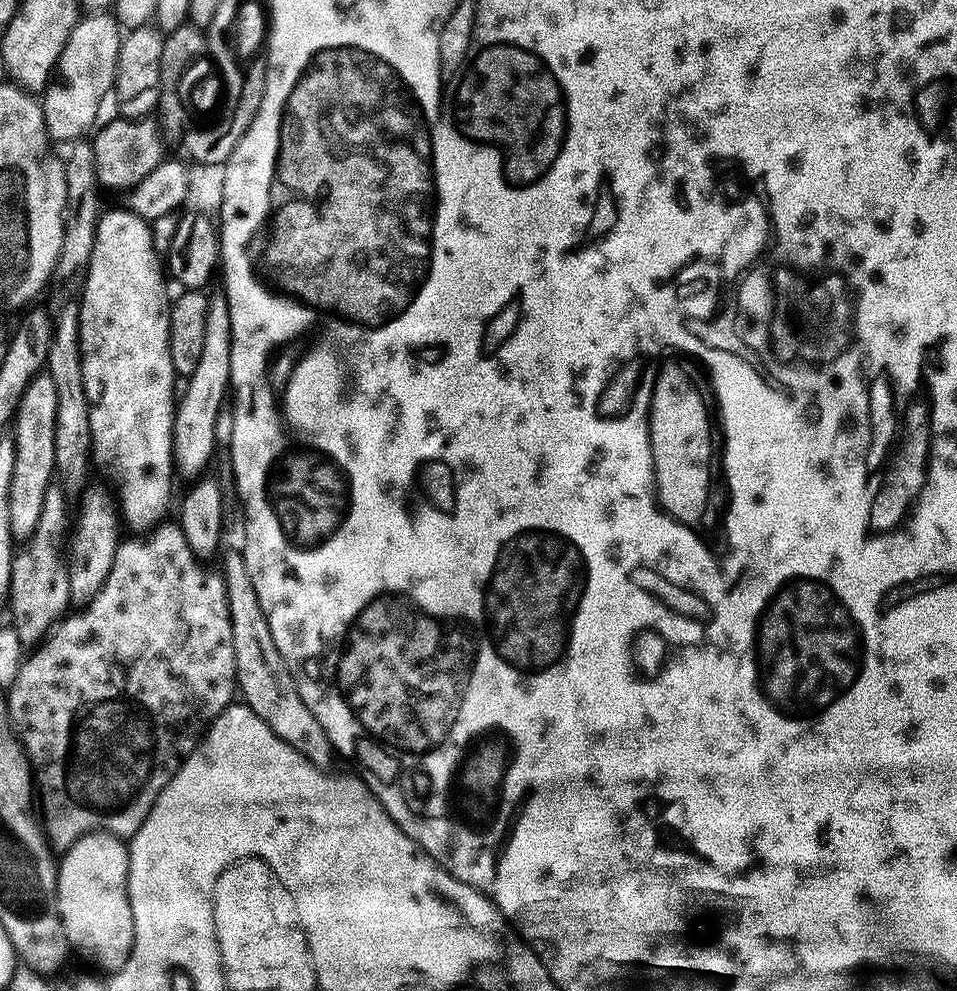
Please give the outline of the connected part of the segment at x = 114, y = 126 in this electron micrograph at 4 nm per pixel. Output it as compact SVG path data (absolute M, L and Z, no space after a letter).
M115 119L110 121L95 139L91 139L96 173L105 189L125 188L125 190L131 190L140 184L160 164L161 160L165 159L163 140L165 137L162 135L161 125L155 119Z

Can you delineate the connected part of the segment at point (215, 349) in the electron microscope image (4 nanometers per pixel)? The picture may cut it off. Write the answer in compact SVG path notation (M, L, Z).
M223 294L214 295L208 302L208 314L206 316L206 343L202 346L204 360L198 362L200 368L194 370L192 376L187 377L188 389L181 391L178 403L174 408L172 417L172 454L175 467L187 478L197 477L203 473L204 466L212 456L216 448L216 423L220 420L220 407L224 404L224 395L229 395L230 384L224 381L224 376L232 378L230 374L230 350L232 349L232 327L230 326L230 310L228 309L228 298Z

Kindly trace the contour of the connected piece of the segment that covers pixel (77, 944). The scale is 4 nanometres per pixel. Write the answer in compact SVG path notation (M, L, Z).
M107 834L83 836L63 853L56 874L54 911L60 918L60 927L68 939L69 949L85 956L92 964L105 968L108 974L117 972L132 953L134 946L134 914L128 897L128 849L123 839Z

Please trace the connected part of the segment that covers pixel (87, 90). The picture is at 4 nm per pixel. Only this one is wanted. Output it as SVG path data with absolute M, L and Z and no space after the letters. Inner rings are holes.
M104 10L81 15L60 55L58 79L49 83L42 93L44 121L53 141L75 142L95 122L104 95L107 92L109 95L116 83L116 63L121 39L122 29L115 15Z

